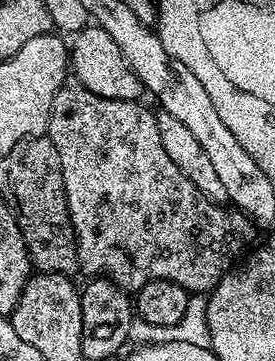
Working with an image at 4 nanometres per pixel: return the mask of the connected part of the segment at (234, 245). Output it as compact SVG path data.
M66 80L59 88L59 92L55 92L55 104L51 104L47 136L51 140L51 144L55 144L55 152L59 152L59 164L63 172L63 188L67 196L67 208L77 241L77 265L80 273L85 273L85 276L109 278L120 290L126 292L139 291L143 288L143 284L147 284L153 278L158 278L159 280L171 280L194 295L201 293L204 295L215 289L221 277L228 274L238 259L254 245L253 230L255 231L255 224L240 210L236 208L224 210L226 207L222 203L213 202L207 196L203 196L203 192L199 192L199 188L195 188L195 184L191 184L191 180L187 180L187 176L183 176L183 172L179 172L179 168L175 168L171 156L167 156L167 151L163 148L163 140L159 140L157 114L141 105L140 101L107 100L103 96L95 96L95 92L83 88L83 84L76 80Z

